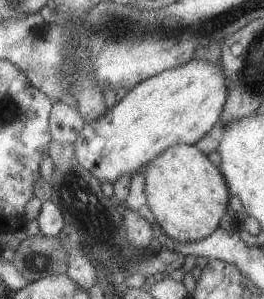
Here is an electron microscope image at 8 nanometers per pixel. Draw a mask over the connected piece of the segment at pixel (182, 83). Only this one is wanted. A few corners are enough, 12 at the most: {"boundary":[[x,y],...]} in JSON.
{"boundary":[[191,59],[84,123],[75,158],[99,182],[215,131],[222,66]]}

